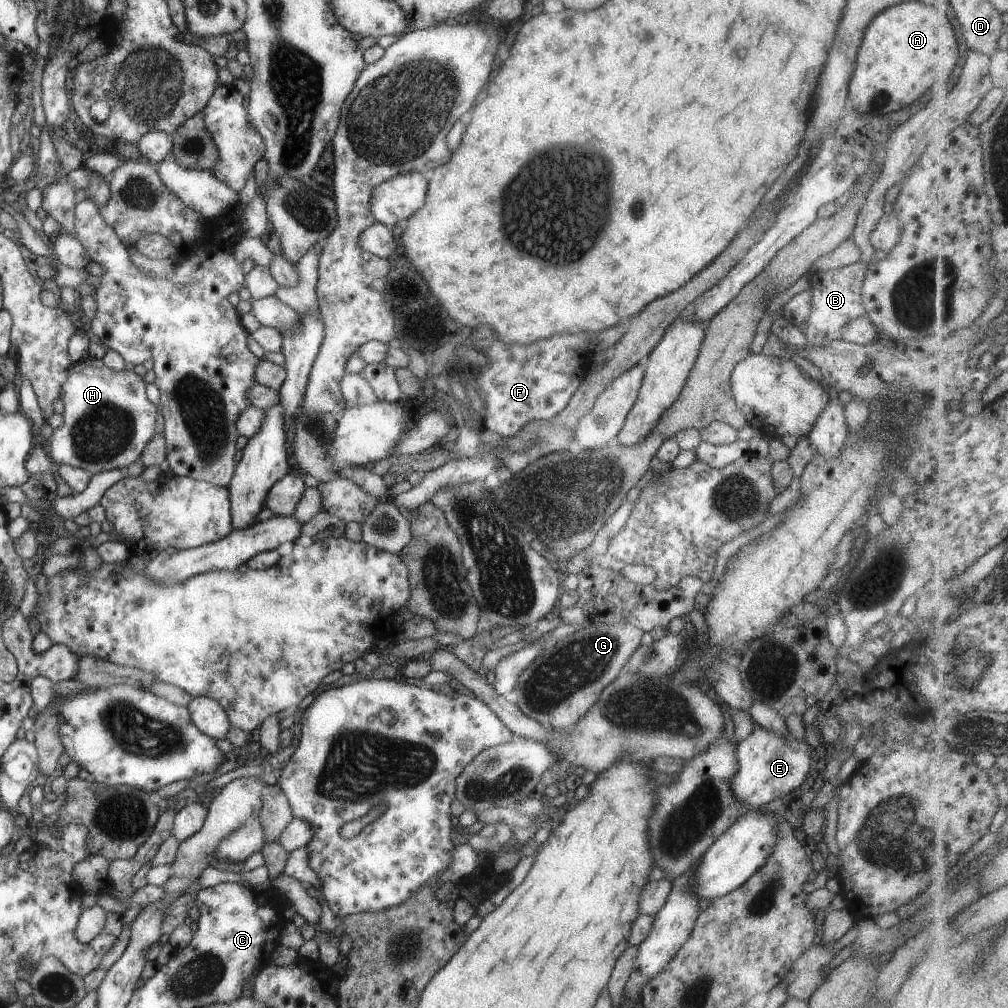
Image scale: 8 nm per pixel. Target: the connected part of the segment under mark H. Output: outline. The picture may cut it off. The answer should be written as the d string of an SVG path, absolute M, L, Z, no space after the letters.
M93 357L80 359L68 368L68 377L61 385L59 398L64 404L61 416L63 424L53 429L49 442L49 458L54 466L69 464L86 470L89 475L118 468L125 470L145 448L155 434L157 406L146 397L145 381L132 370L115 371L98 363Z

